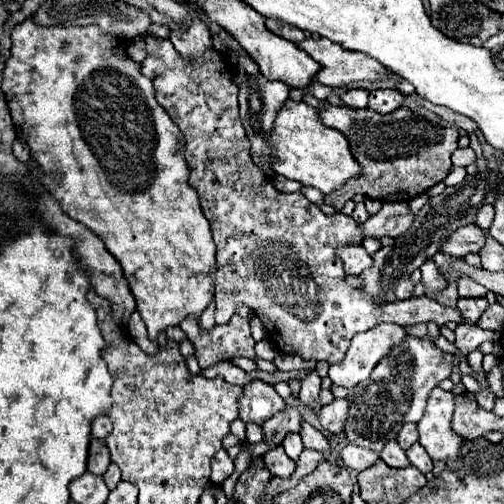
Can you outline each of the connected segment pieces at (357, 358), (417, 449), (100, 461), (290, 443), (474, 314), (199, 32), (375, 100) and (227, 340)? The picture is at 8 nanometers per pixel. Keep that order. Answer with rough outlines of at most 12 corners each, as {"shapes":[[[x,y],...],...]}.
{"shapes":[[[381,323],[357,333],[345,359],[329,367],[347,389],[371,375],[405,329]],[[419,443],[409,447],[407,457],[421,473],[433,469],[433,461]],[[91,439],[87,471],[107,471],[109,449],[101,439]],[[289,433],[281,445],[293,461],[303,451],[299,433]],[[485,297],[459,299],[463,321],[475,325],[487,307]],[[203,19],[185,31],[171,31],[171,43],[185,61],[195,61],[211,47]],[[375,89],[369,109],[391,113],[401,107],[403,95],[397,89]],[[233,315],[225,325],[187,335],[199,367],[255,355],[249,319]]]}

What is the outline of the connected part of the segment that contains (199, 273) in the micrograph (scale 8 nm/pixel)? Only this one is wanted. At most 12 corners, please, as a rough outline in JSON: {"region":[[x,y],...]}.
{"region":[[97,25],[11,31],[17,137],[151,339],[213,299],[183,135]]}

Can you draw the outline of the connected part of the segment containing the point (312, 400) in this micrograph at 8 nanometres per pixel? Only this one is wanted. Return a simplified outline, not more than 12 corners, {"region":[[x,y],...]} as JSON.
{"region":[[311,371],[301,379],[299,401],[319,413],[321,377]]}

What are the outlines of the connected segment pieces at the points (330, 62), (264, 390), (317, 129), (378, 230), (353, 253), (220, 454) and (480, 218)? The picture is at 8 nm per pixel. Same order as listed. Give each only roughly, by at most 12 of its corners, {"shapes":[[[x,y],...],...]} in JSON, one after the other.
{"shapes":[[[323,37],[297,45],[321,65],[313,79],[329,87],[383,81],[377,59]],[[251,381],[239,401],[241,421],[261,425],[285,401],[273,385]],[[287,99],[273,171],[331,193],[359,173],[345,135]],[[383,203],[361,225],[363,237],[399,237],[413,223],[405,203]],[[343,245],[335,253],[347,275],[373,265],[363,245]],[[219,449],[211,461],[211,481],[221,485],[233,473],[233,459]],[[485,203],[475,225],[489,229],[495,215],[493,205]]]}

